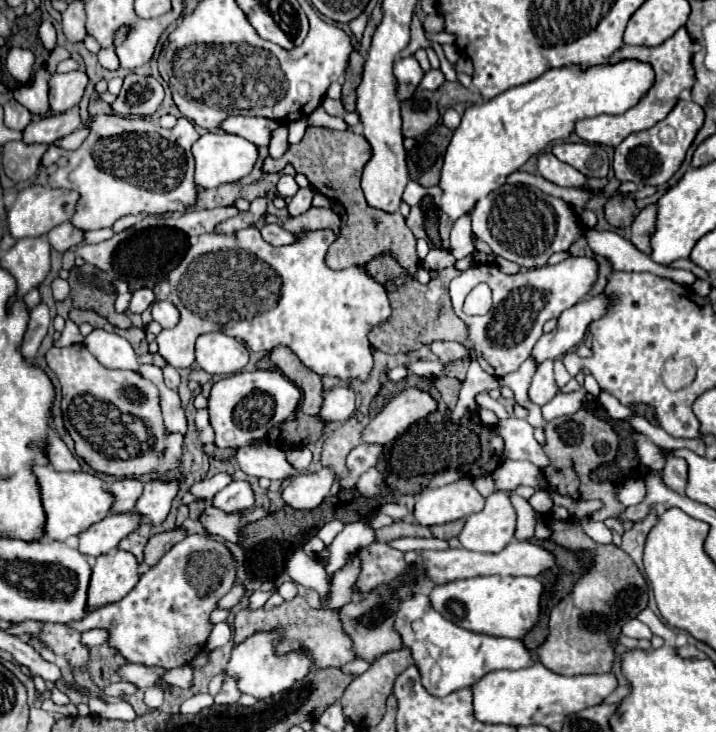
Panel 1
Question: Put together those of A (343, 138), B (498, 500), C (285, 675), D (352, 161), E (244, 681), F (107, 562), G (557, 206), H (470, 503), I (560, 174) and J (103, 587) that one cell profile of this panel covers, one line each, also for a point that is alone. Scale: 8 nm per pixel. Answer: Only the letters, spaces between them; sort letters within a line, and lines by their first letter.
A D
B
C E
F J
G
H
I

